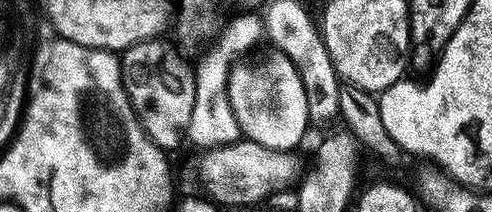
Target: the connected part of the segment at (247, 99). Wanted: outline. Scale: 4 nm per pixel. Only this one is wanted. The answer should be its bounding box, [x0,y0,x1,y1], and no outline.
[227,49,309,151]

